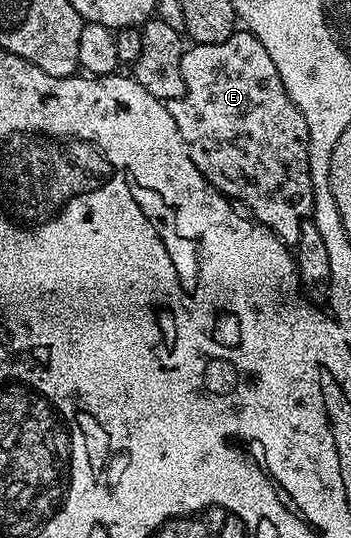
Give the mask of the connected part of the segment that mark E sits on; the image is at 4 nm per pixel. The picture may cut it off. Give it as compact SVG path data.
M239 29L227 40L221 41L220 44L194 44L188 46L181 57L181 77L185 77L185 93L179 99L170 100L169 106L173 121L177 121L181 141L185 141L185 149L189 149L189 157L193 161L193 165L197 165L197 169L201 169L203 176L222 195L246 208L258 222L268 227L280 241L288 245L298 243L303 223L308 222L313 215L313 181L309 177L309 153L307 152L309 129L305 125L305 117L301 117L301 109L297 109L297 105L293 105L285 85L281 85L277 65L273 65L269 53L265 53L265 45L261 45L261 41L257 41L257 37L251 34L250 31Z

